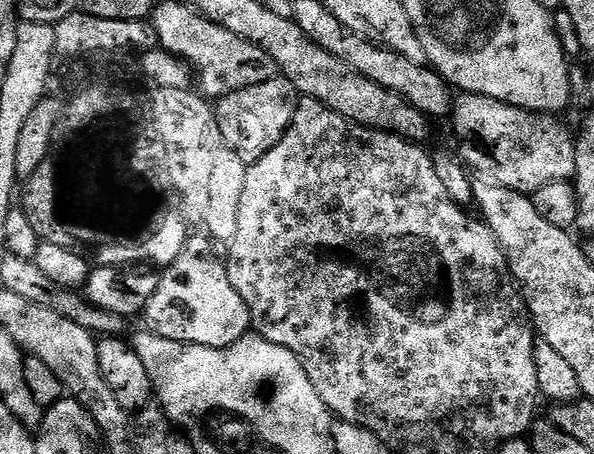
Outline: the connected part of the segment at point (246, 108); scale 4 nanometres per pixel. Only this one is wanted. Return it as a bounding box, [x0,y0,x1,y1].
[215,78,298,165]

